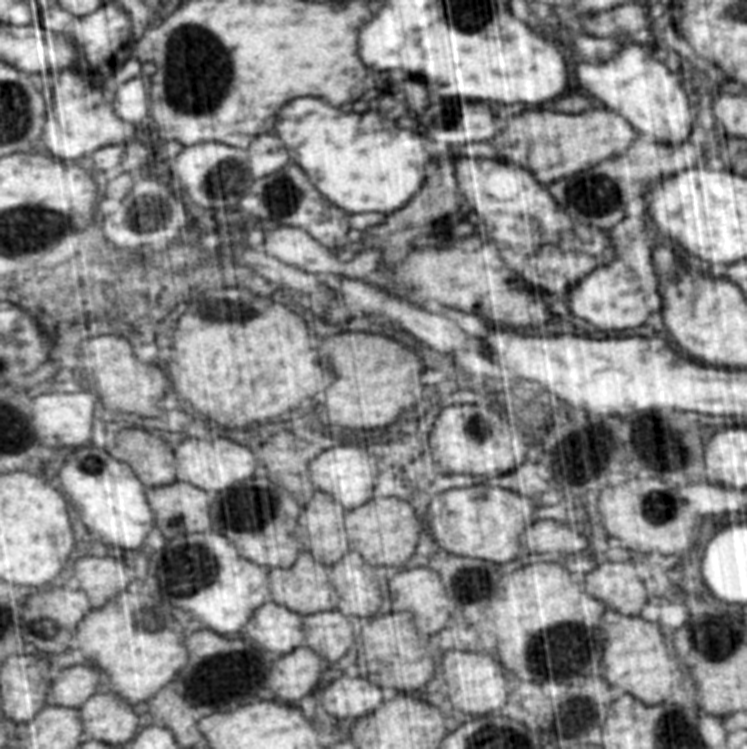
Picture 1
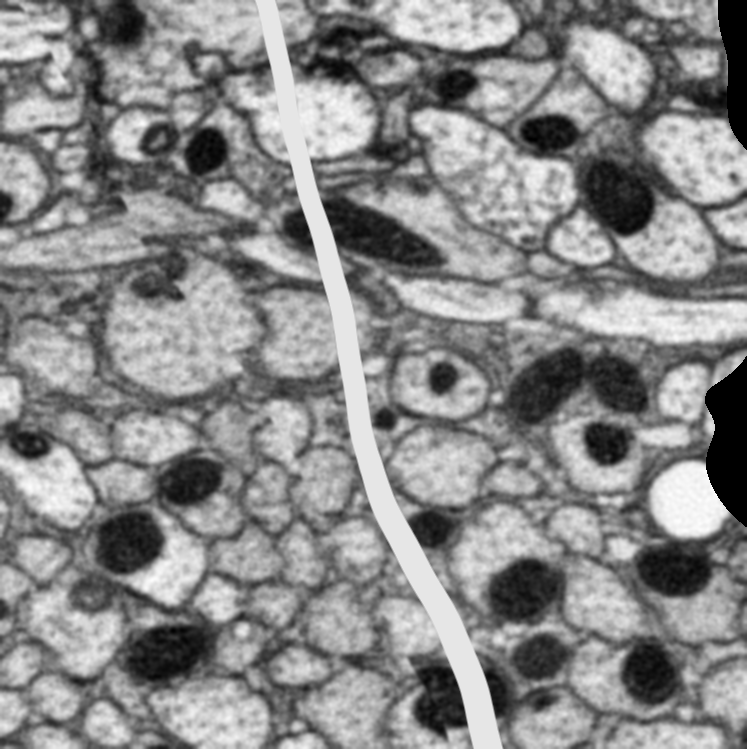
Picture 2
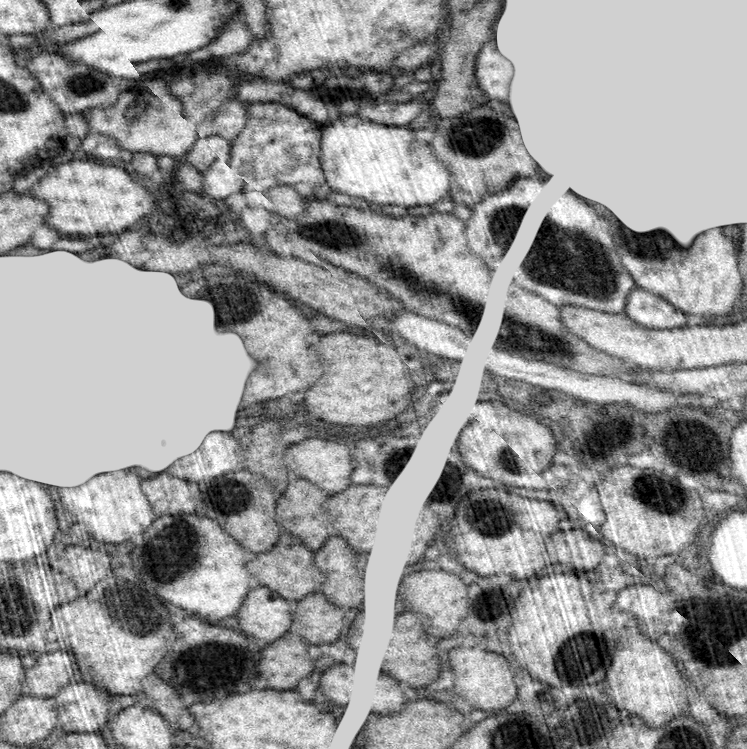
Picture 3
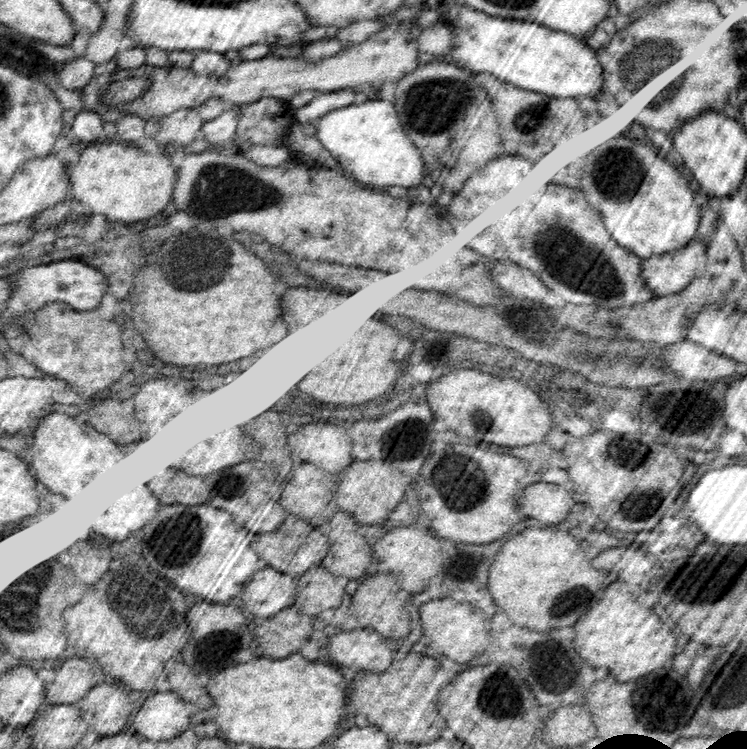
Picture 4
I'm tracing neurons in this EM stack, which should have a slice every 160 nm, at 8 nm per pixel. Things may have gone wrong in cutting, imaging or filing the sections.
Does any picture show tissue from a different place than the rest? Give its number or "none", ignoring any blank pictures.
none

